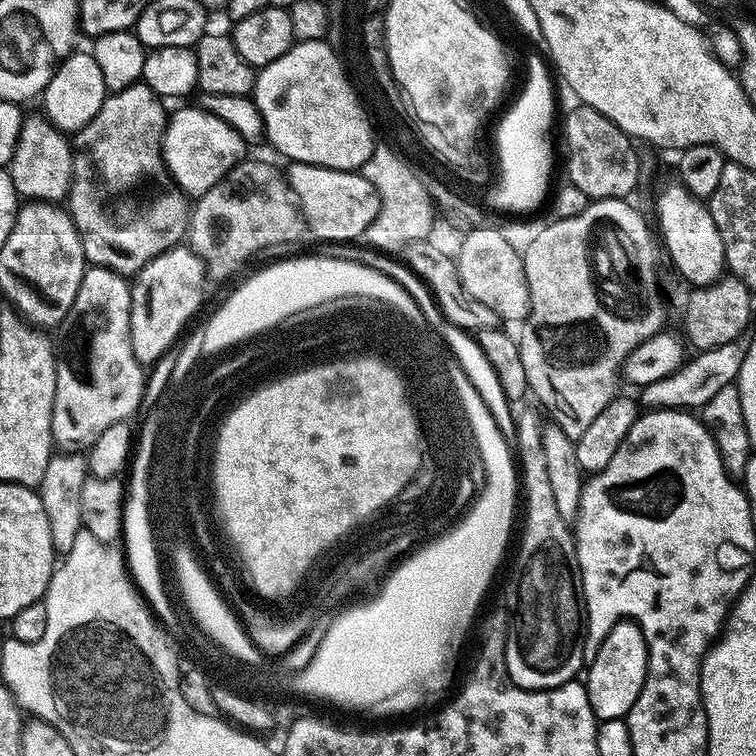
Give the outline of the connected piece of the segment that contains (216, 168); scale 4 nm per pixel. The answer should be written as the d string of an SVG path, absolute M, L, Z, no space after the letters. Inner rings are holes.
M193 106L193 108L180 108L169 115L168 126L164 129L164 167L172 177L177 188L189 198L199 198L215 186L222 177L234 166L245 159L246 143L242 135L238 134L233 126L228 125L220 117L206 111L206 109Z

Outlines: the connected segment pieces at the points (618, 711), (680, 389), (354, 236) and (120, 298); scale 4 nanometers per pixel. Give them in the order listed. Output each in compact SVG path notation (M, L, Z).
M625 618L610 629L597 648L600 649L596 657L590 660L586 668L586 687L592 713L597 721L624 720L634 706L648 673L648 644L639 623Z
M743 335L726 342L726 346L696 352L693 360L691 357L687 362L681 364L677 372L671 372L658 382L643 385L639 389L639 403L648 410L699 410L703 408L706 402L710 402L710 398L714 398L714 394L718 394L718 390L722 390L722 386L730 386L739 381L748 341L749 337Z
M289 163L286 168L286 183L299 207L307 231L313 232L320 240L327 242L356 242L363 237L364 231L374 222L380 209L380 199L370 182L359 171L343 172L333 168L323 168L313 164Z
M85 267L82 286L74 298L74 306L58 325L60 341L54 344L56 354L56 389L52 407L52 439L64 454L76 454L92 447L102 430L115 424L131 421L140 408L144 396L145 369L132 354L130 338L130 302L132 290L129 281L109 268Z

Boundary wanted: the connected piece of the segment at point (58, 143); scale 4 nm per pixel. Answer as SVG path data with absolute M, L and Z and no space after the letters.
M25 115L18 130L18 142L14 146L12 161L6 167L14 182L17 197L28 202L63 201L67 197L68 186L72 181L72 146L69 137L56 128L46 115Z

